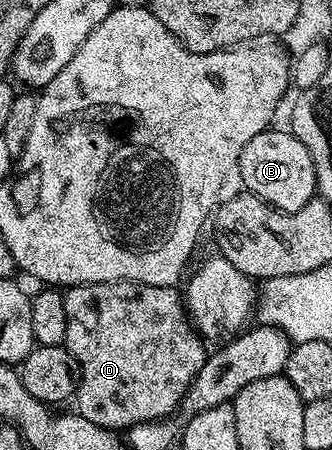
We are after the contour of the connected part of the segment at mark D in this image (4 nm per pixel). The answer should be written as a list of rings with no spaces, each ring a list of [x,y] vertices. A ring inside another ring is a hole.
[[[101,281],[91,285],[72,285],[64,293],[64,315],[68,315],[68,331],[64,344],[78,364],[78,392],[76,394],[78,405],[76,405],[76,412],[84,415],[84,419],[89,419],[90,422],[105,429],[125,431],[131,429],[133,425],[169,418],[173,414],[170,412],[173,409],[175,412],[181,406],[188,387],[196,379],[200,367],[204,367],[208,356],[207,342],[190,324],[183,294],[174,287],[152,287],[151,285],[141,285],[135,281]]]

